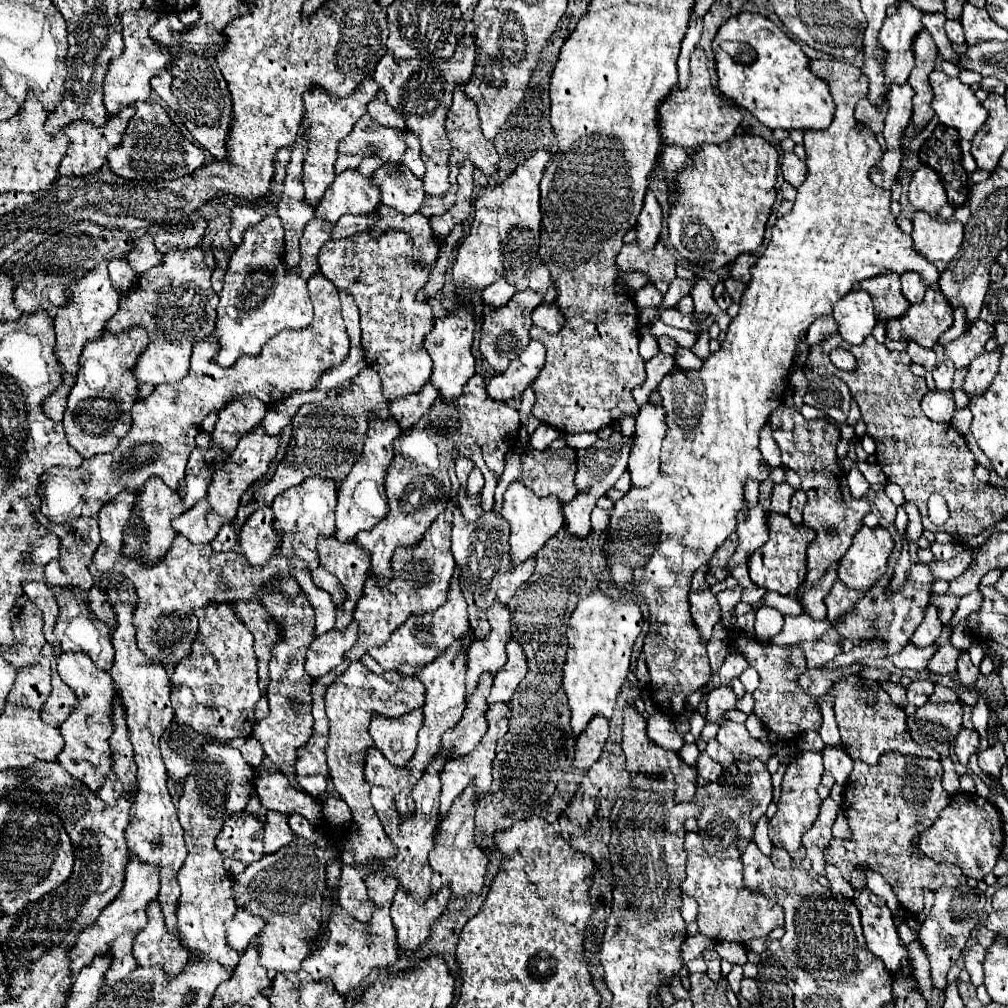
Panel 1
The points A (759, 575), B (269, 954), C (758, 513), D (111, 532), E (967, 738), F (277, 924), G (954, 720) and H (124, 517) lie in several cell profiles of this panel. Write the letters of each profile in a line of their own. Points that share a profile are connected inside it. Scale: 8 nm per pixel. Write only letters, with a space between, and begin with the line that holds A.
A
B F
C
D H
E
G

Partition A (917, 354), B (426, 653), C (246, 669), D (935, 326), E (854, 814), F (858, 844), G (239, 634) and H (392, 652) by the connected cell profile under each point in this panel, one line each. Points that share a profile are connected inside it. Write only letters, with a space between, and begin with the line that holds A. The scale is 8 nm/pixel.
A
B H
C G
D
E F

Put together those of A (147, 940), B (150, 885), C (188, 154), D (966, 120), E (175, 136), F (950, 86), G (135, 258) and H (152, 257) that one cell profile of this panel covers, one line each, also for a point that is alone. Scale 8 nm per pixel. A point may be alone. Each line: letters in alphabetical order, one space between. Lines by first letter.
A
B
C E
D F
G H

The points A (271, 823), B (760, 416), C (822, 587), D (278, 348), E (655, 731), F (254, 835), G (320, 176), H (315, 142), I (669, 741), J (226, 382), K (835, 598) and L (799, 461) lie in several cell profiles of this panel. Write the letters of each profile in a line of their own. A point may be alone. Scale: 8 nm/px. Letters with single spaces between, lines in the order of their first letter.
A
B
C
D J
E I
F
G H
K
L

